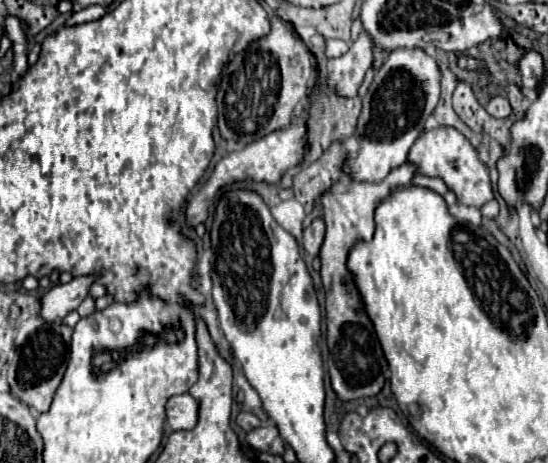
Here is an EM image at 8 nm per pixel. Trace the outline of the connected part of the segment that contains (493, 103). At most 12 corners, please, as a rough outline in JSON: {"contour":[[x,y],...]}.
{"contour":[[491,97],[485,109],[489,115],[509,117],[511,105],[507,97]]}

